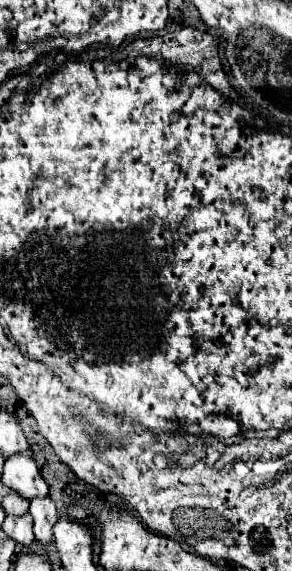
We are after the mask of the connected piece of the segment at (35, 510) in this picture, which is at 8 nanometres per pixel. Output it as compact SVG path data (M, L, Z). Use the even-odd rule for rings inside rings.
M51 498L45 500L33 500L29 506L29 514L33 516L33 532L35 540L41 544L43 550L53 542L53 524L57 522L57 510Z

